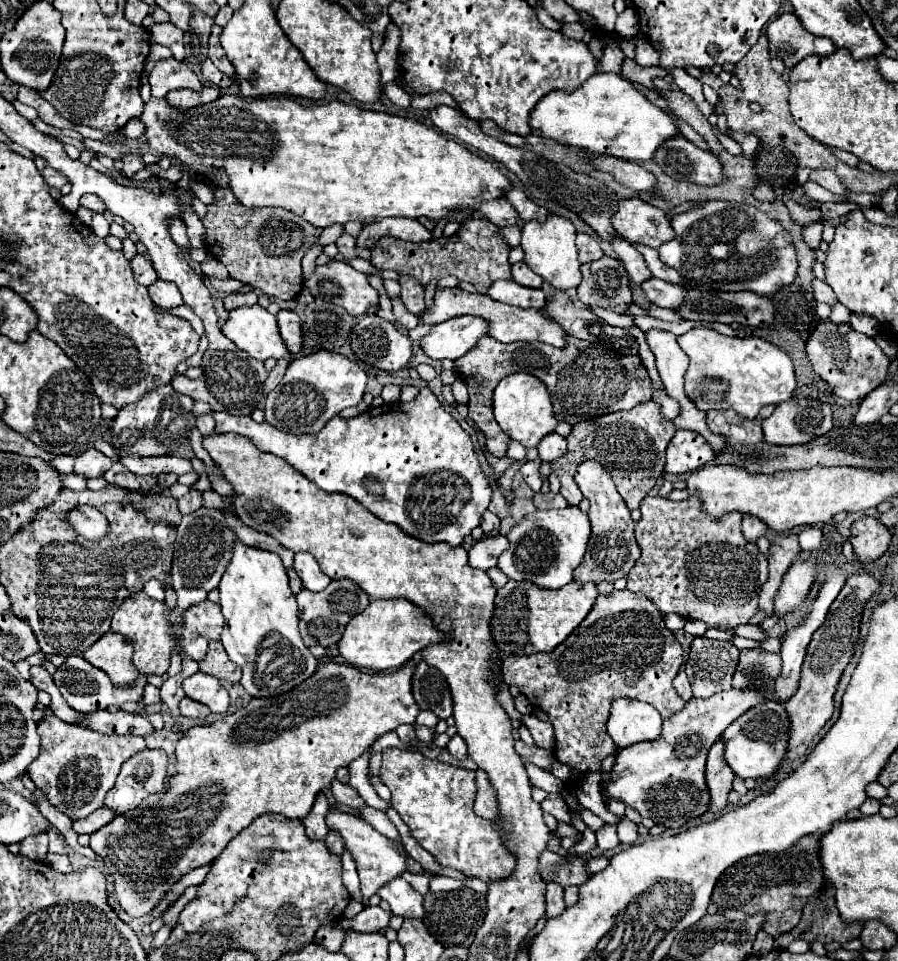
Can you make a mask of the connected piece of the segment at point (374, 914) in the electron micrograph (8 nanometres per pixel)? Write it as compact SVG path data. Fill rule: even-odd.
M367 905L353 921L341 921L341 925L343 925L343 929L355 929L359 933L375 933L375 931L385 929L389 925L391 917L393 917L391 911Z

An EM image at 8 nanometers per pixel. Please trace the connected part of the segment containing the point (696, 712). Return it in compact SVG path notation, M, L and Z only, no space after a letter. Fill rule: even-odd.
M729 689L729 691L723 691L723 693L707 697L707 699L687 701L679 713L675 713L673 717L663 721L663 733L657 741L643 741L643 743L635 743L627 749L617 751L615 765L611 771L611 773L615 773L615 781L611 779L611 783L607 785L609 799L621 799L621 801L625 801L625 805L635 807L641 813L641 817L649 817L657 825L665 825L669 829L681 829L691 819L701 817L707 811L709 801L711 801L709 787L705 781L705 757L713 745L713 739L719 739L731 721L735 721L747 709L751 709L763 701L765 701L765 697L751 689L747 689L747 691Z

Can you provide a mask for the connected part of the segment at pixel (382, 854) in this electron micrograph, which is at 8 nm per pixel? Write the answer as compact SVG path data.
M333 809L327 815L327 825L329 825L329 829L335 829L343 835L345 847L351 851L351 855L357 863L357 873L359 873L359 879L361 879L361 893L363 893L365 899L369 899L373 893L377 893L379 887L387 885L389 881L393 881L395 877L401 877L407 871L405 859L409 855L405 853L405 849L399 843L395 843L395 841L387 839L385 835L381 835L375 827L371 827L361 817Z

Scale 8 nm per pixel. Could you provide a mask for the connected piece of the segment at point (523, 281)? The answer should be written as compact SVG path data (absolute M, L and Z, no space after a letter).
M523 261L515 263L515 265L511 267L511 271L513 271L513 281L519 283L519 285L523 285L523 287L541 287L541 283L543 283L543 279L541 279L539 275L535 275L535 273L527 267L527 263L523 263Z

